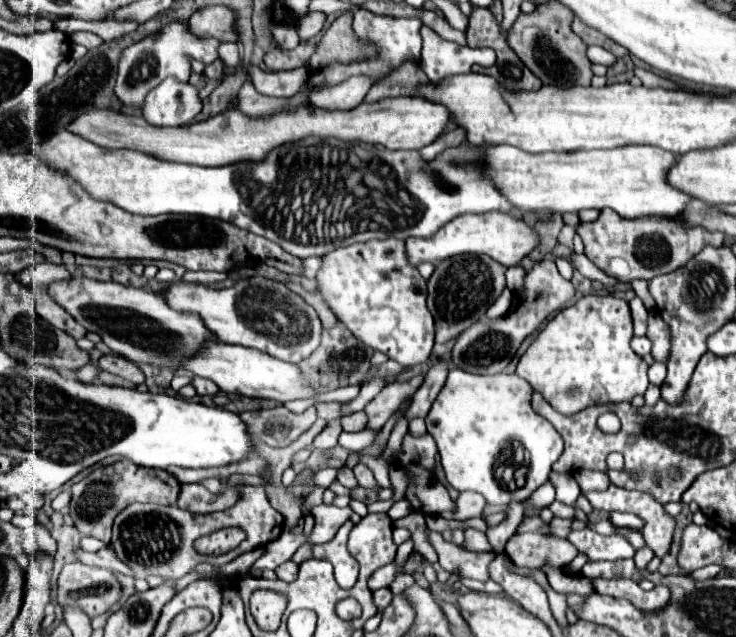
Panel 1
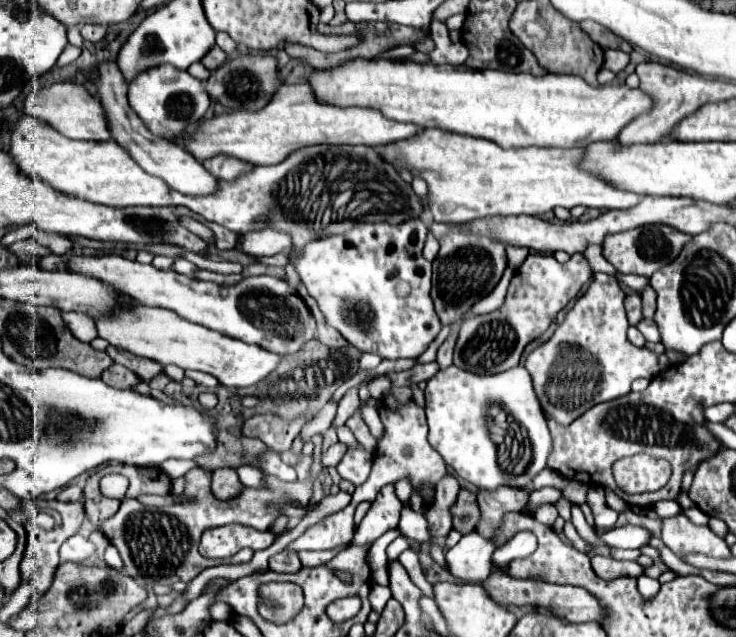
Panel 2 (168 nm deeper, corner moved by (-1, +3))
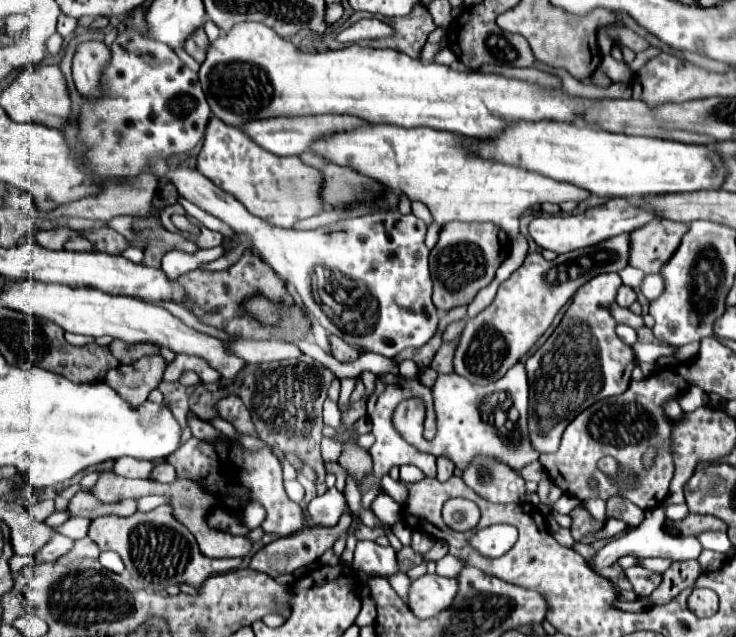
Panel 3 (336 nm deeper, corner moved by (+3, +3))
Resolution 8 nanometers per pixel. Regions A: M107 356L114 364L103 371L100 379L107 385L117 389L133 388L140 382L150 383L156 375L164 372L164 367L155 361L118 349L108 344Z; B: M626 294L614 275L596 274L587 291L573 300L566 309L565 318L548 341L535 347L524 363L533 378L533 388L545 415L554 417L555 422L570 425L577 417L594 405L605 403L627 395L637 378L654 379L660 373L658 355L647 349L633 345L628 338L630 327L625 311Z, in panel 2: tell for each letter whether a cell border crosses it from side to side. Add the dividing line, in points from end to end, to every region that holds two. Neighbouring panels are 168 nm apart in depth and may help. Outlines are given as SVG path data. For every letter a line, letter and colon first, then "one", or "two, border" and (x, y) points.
A: two, border (114, 364), (126, 366), (140, 381)
B: one

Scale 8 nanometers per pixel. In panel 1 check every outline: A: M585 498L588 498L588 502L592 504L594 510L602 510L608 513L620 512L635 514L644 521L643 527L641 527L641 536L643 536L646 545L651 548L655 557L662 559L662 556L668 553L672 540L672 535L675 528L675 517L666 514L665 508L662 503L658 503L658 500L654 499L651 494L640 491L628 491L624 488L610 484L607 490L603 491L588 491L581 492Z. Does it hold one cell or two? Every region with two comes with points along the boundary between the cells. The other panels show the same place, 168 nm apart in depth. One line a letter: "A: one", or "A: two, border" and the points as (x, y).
A: one

